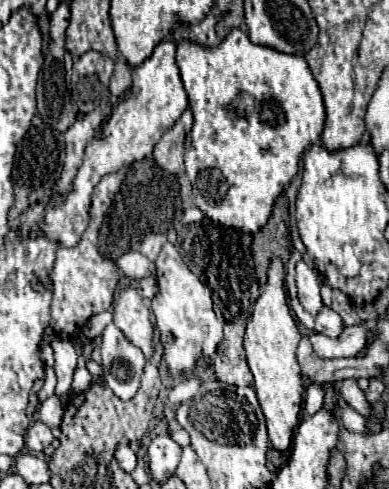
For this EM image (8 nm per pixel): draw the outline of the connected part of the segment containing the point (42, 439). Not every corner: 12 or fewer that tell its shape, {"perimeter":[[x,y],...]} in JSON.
{"perimeter":[[36,420],[26,432],[26,448],[42,452],[54,440],[50,428]]}

